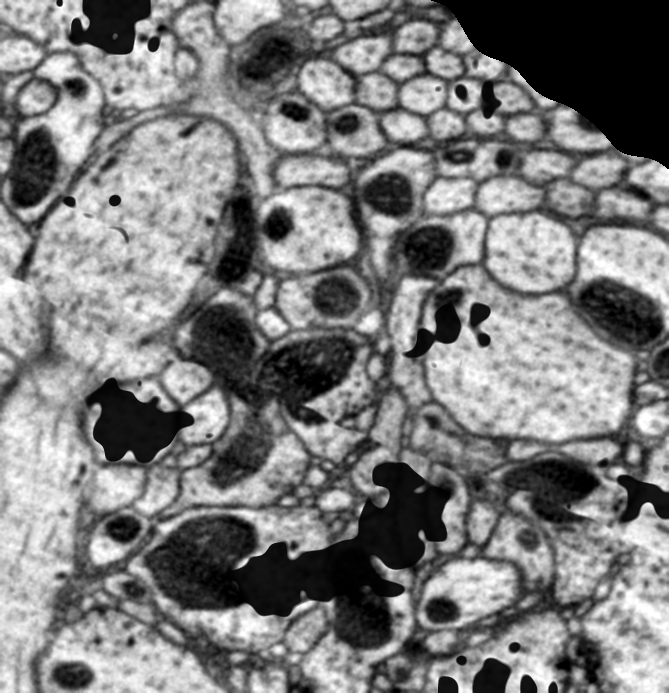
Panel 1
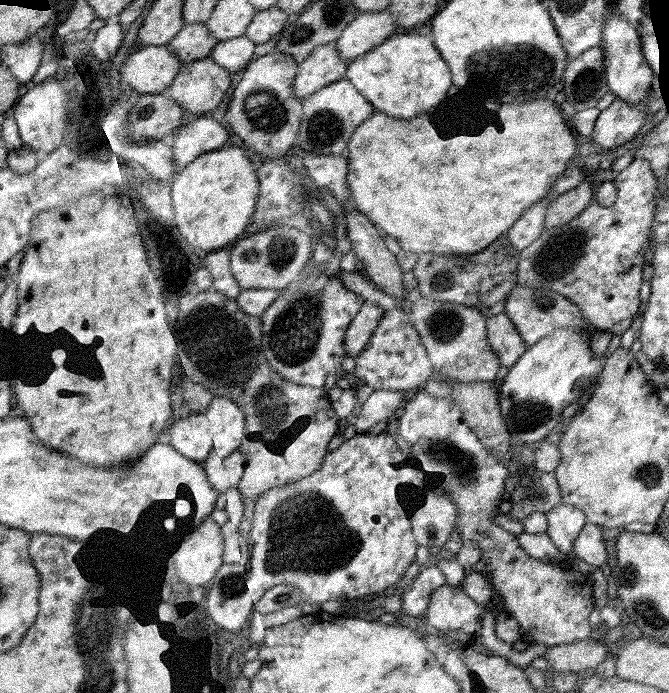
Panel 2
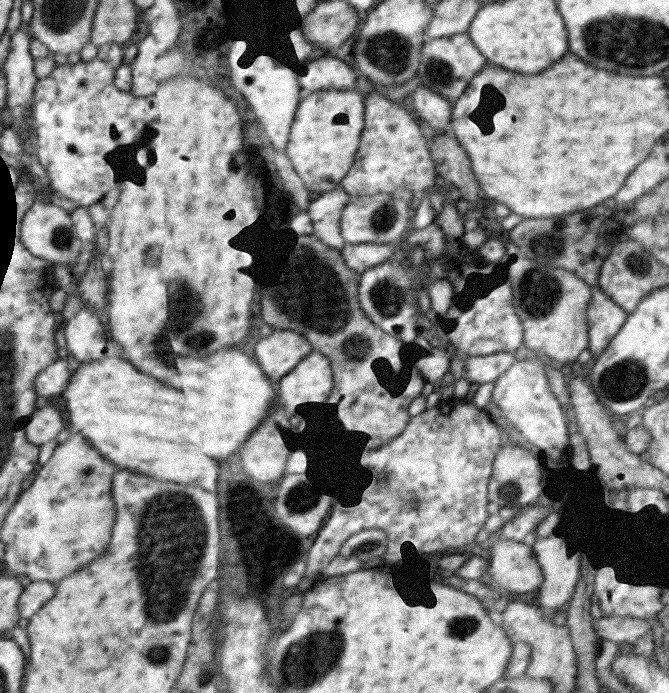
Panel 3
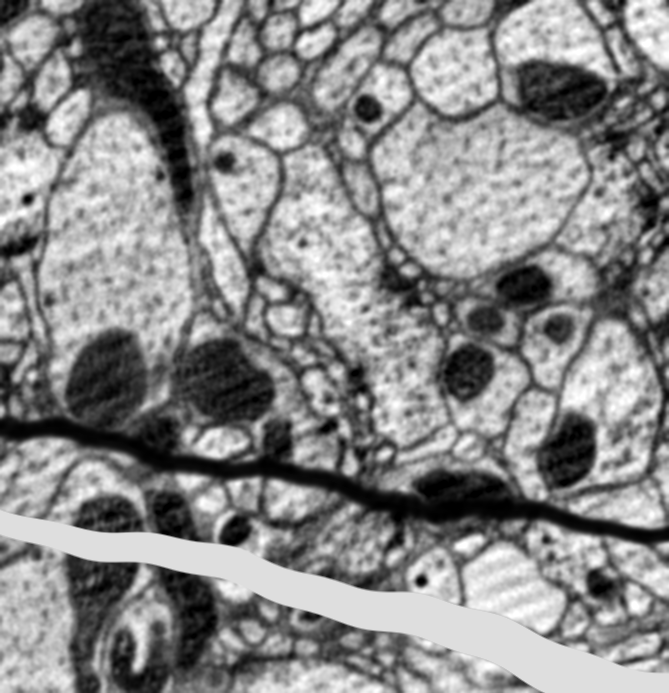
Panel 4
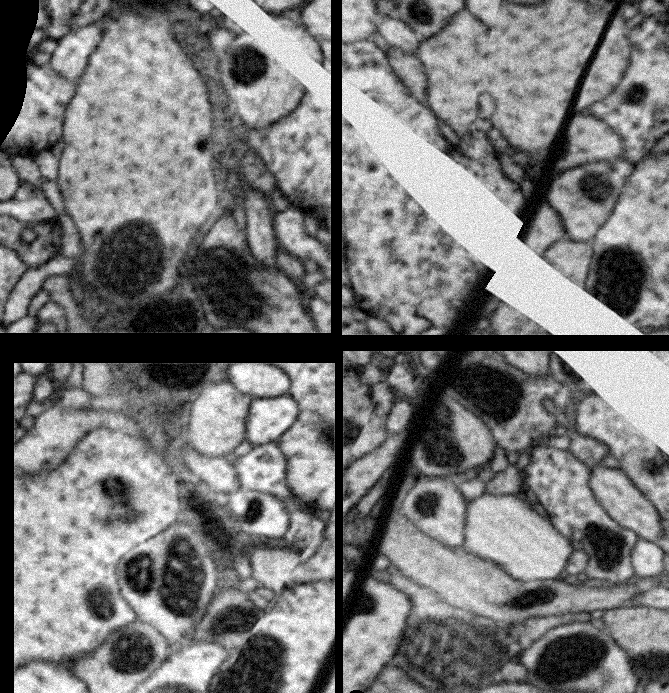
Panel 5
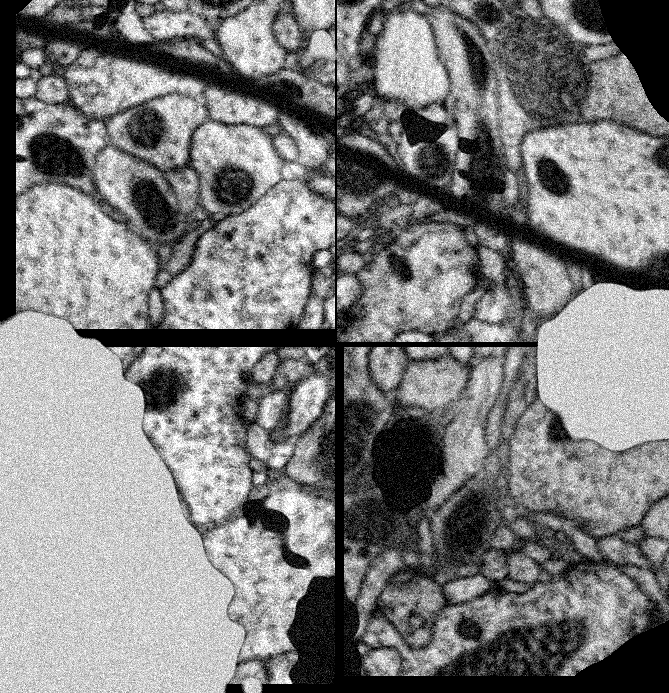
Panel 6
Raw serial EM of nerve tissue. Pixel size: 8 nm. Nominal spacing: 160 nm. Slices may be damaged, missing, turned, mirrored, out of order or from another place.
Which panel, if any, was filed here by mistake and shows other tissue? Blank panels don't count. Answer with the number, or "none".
none

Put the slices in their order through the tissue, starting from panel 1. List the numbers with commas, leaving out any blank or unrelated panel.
1, 2, 3, 4, 5, 6

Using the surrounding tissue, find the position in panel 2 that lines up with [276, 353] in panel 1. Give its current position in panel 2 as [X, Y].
[268, 318]

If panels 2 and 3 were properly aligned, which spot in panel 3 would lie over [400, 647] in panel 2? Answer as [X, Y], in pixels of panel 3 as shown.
[470, 608]

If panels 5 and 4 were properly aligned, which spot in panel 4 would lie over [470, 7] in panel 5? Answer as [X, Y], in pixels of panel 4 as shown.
[416, 84]

